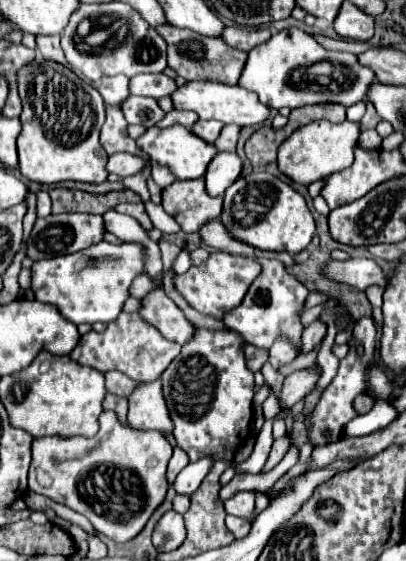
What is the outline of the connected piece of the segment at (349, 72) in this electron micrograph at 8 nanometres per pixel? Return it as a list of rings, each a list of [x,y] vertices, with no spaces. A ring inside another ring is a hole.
[[[288,28],[248,52],[248,60],[238,80],[238,86],[256,92],[262,104],[278,110],[282,106],[300,108],[306,104],[322,102],[338,102],[342,106],[352,106],[364,98],[368,82],[374,82],[374,74],[372,70],[360,66],[354,54],[326,50],[308,32],[300,28]],[[320,62],[336,66],[340,72],[344,72],[344,80],[334,80],[334,76],[308,76],[310,66]]]

